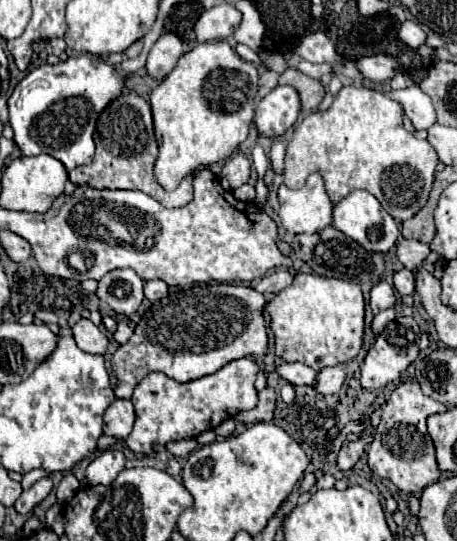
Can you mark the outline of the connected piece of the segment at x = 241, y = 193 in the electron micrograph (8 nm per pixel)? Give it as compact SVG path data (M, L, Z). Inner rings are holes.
M243 184L241 188L237 188L237 190L233 192L233 196L235 196L235 200L241 200L241 202L253 202L253 198L255 198L255 188L249 186L249 184Z

